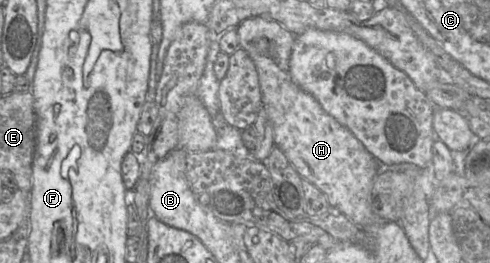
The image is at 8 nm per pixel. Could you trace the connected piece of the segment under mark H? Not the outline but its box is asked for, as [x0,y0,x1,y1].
[236,16,384,228]

